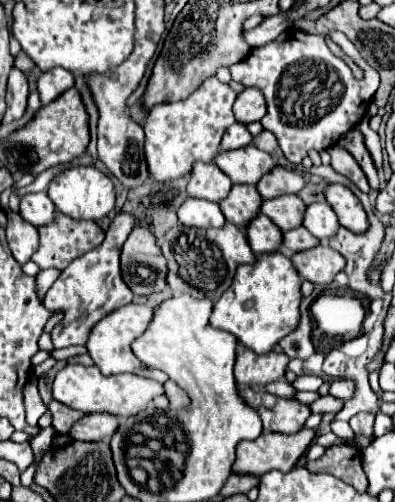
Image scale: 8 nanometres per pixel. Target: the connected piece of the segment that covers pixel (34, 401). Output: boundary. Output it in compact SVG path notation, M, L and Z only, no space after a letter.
M36 380L28 382L26 388L24 388L24 404L26 404L26 422L30 426L38 426L38 418L46 412L46 406L38 394L38 388L36 388Z

